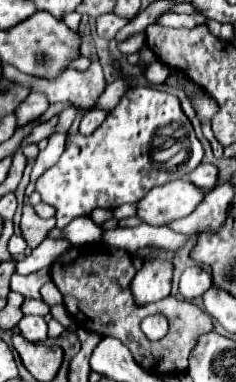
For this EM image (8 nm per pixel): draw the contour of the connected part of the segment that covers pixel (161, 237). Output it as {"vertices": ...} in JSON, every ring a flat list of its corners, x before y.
{"vertices":[[140,223,138,227,116,227,112,231,104,231,102,241,110,247,116,247,134,255,136,251,150,245,178,249,184,245,186,235,174,233,168,227,152,227,152,225]]}

